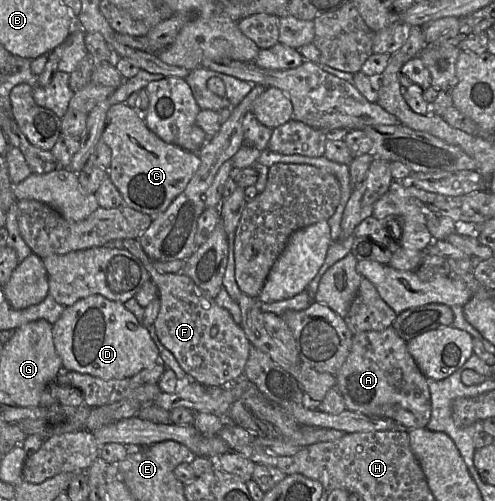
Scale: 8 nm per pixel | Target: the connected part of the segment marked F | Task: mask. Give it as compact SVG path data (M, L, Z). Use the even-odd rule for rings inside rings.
M123 239L122 241L116 241L115 244L106 244L104 246L123 247L137 257L148 271L151 280L158 288L158 296L161 302L159 314L154 322L155 332L161 343L173 353L190 379L205 386L223 386L244 377L251 343L242 327L234 322L228 310L218 306L215 299L207 295L187 275L183 273L158 273L154 269L150 258L142 249L138 239Z

